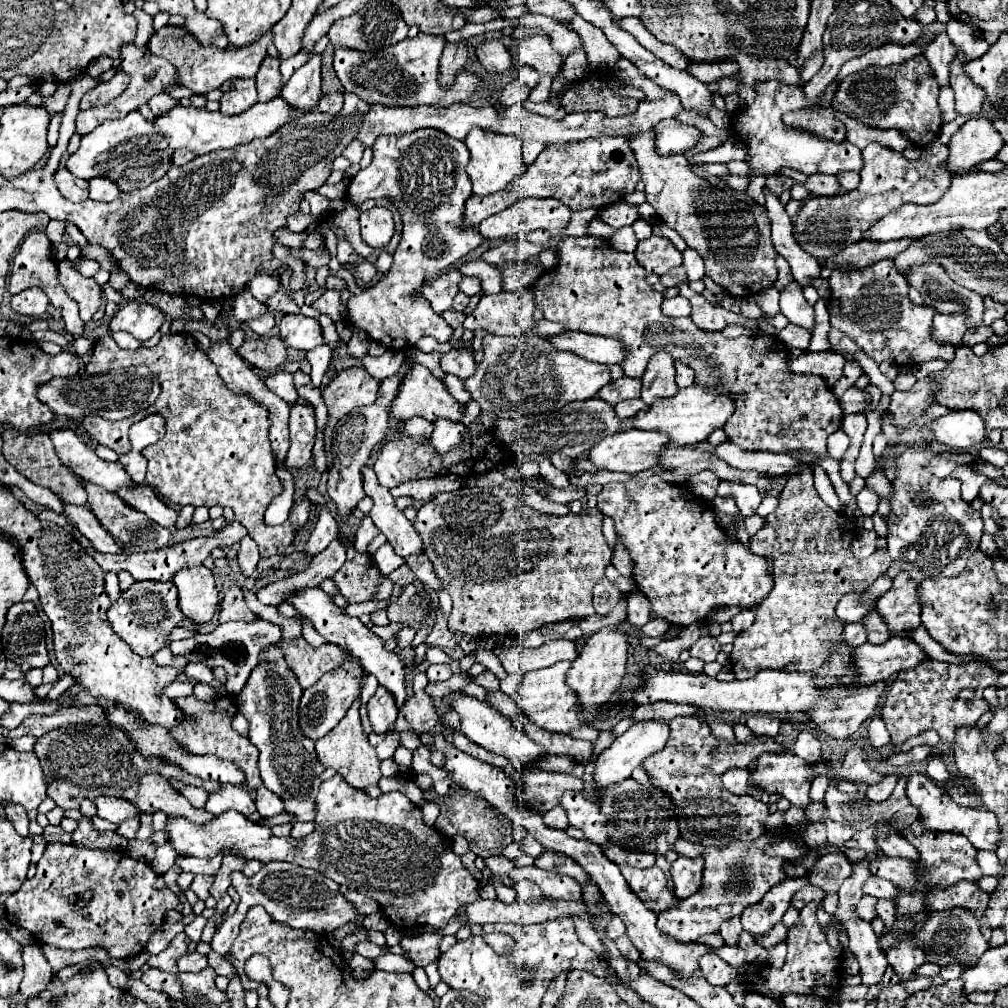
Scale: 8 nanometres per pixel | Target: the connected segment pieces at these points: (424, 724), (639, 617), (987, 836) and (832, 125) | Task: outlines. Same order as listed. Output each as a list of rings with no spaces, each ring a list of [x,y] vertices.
[[[419,671],[413,677],[413,695],[405,701],[405,705],[399,709],[399,717],[393,723],[391,731],[415,731],[415,733],[427,733],[429,729],[433,729],[439,723],[439,715],[429,699],[429,695],[425,693],[425,685],[427,685],[427,677],[425,671]]]
[[[629,593],[627,603],[627,621],[633,627],[643,627],[649,621],[649,599],[641,593]]]
[[[913,773],[907,781],[907,797],[911,801],[911,805],[915,805],[919,809],[919,815],[923,817],[923,823],[925,827],[933,829],[933,831],[949,831],[949,833],[959,833],[959,835],[965,835],[973,847],[977,849],[987,849],[987,851],[995,851],[1001,843],[1001,837],[999,837],[999,823],[997,823],[997,817],[991,813],[991,811],[973,811],[973,809],[967,809],[967,807],[959,807],[957,803],[953,803],[943,787],[935,785],[927,775],[921,775],[921,773]]]
[[[823,107],[817,111],[807,111],[807,109],[789,111],[783,115],[783,123],[789,127],[805,129],[805,131],[825,137],[833,143],[841,143],[845,139],[845,125],[835,119],[831,107]]]

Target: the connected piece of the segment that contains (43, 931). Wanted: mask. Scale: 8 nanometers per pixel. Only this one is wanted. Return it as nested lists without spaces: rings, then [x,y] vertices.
[[[51,843],[37,861],[37,873],[21,889],[7,897],[7,919],[13,925],[35,933],[35,939],[59,949],[105,947],[115,959],[129,959],[141,953],[169,909],[179,905],[171,889],[155,889],[157,875],[139,859],[121,851],[79,849]]]

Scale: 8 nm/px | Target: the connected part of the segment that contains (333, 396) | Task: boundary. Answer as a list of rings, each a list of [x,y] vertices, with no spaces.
[[[357,367],[339,373],[323,389],[323,401],[329,409],[329,421],[325,427],[325,455],[327,455],[329,467],[331,467],[331,455],[329,455],[331,429],[351,409],[373,403],[377,399],[377,389],[379,389],[379,383],[365,369],[357,369]]]

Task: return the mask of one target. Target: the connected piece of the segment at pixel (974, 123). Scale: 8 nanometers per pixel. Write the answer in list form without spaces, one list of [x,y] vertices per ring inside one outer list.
[[[973,115],[951,139],[947,169],[953,173],[967,173],[975,165],[995,159],[1005,145],[1001,133],[983,115]]]

